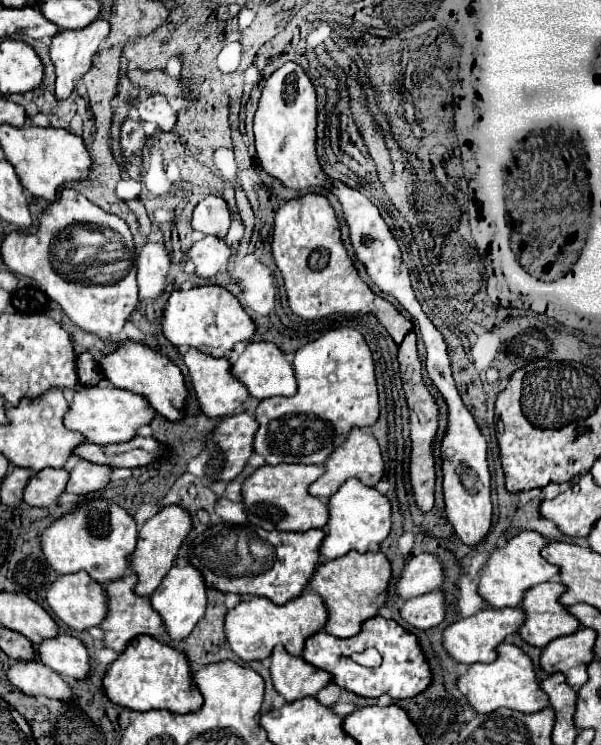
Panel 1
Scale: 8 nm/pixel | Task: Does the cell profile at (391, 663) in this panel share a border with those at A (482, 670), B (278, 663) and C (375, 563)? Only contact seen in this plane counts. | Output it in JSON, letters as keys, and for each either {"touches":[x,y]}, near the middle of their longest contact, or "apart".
{"A":"apart","B":{"touches":[317,668]},"C":{"touches":[351,635]}}

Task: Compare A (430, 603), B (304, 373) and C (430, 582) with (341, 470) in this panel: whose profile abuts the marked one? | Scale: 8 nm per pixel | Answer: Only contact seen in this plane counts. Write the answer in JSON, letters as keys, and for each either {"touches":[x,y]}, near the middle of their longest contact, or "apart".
{"A":"apart","B":{"touches":[343,441]},"C":"apart"}

